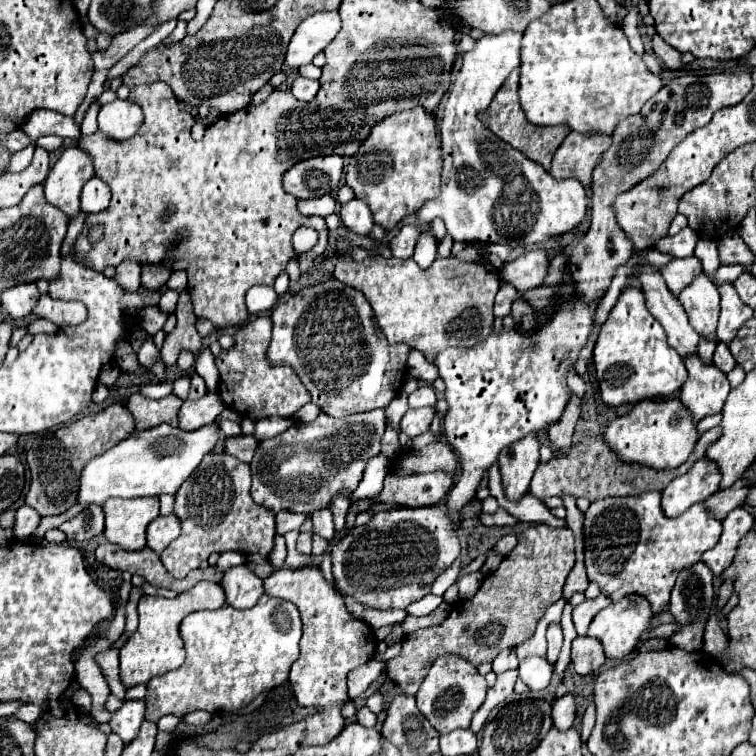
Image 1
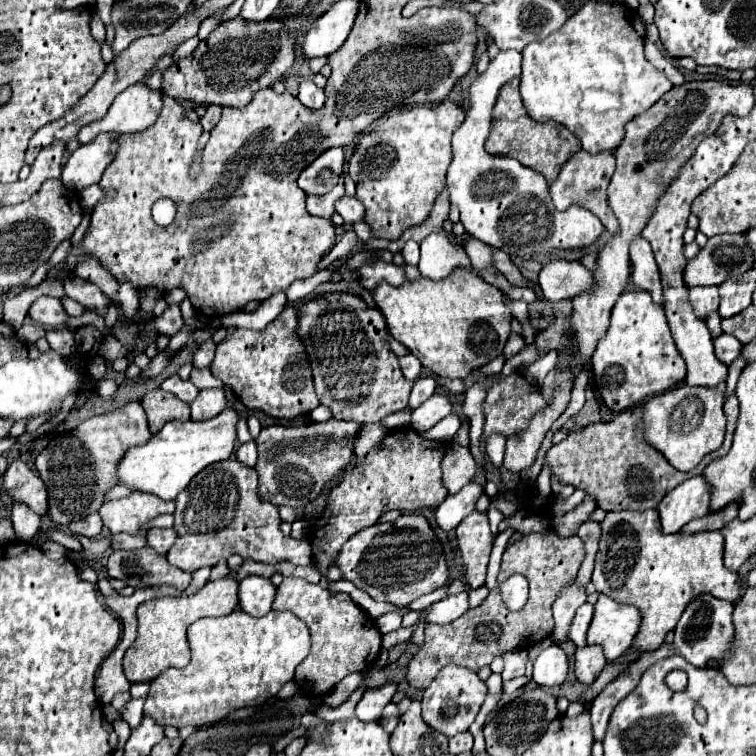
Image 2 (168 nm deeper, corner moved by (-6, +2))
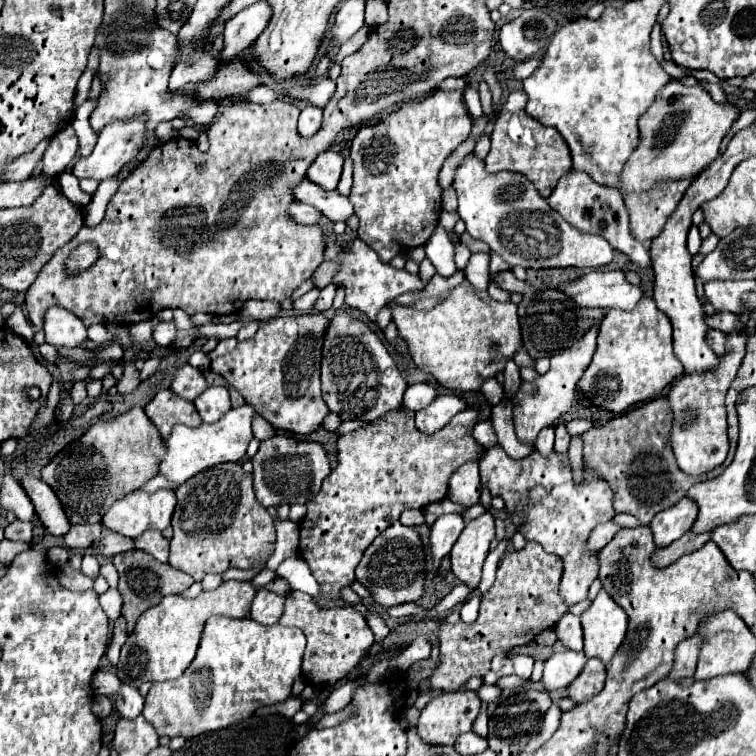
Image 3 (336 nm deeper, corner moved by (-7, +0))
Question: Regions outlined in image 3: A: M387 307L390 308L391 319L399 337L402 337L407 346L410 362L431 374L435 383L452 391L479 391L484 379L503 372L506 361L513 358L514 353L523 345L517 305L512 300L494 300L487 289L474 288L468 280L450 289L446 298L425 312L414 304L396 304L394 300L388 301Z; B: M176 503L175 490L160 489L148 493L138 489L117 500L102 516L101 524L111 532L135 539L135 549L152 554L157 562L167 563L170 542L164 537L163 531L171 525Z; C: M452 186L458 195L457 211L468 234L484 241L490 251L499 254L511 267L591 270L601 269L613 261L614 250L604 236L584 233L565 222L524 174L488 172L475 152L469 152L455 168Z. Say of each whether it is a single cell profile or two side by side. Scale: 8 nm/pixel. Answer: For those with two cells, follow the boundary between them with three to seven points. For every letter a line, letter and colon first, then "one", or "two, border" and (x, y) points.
A: one
B: two, border (162, 531), (152, 528), (146, 529), (135, 539)
C: one

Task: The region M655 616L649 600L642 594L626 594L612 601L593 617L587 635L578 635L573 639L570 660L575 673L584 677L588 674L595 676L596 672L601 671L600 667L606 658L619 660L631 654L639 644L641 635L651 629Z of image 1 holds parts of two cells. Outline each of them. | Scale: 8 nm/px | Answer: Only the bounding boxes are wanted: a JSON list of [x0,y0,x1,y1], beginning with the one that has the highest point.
[[587,594,656,658],[570,635,606,676]]

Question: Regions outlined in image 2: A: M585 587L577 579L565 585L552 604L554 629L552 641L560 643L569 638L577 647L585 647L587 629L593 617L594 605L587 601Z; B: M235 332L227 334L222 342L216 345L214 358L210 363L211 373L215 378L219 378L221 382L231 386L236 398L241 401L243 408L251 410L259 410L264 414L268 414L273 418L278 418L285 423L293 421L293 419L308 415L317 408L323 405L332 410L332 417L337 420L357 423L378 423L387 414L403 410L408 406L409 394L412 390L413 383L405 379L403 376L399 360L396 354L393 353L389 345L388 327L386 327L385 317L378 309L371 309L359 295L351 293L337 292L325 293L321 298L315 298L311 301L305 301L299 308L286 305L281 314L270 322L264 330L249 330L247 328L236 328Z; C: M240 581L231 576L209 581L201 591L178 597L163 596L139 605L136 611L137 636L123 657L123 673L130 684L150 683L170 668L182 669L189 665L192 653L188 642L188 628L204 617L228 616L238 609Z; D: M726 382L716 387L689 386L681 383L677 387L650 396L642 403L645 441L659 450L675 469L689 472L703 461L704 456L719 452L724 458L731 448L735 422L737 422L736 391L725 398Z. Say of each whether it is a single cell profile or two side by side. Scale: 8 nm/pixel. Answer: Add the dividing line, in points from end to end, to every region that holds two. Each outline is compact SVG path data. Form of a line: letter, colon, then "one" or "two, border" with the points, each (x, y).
A: two, border (585, 602), (570, 619), (566, 631), (568, 637)
B: two, border (298, 308), (296, 331), (307, 354), (313, 387), (321, 404)
C: one
D: two, border (724, 400), (725, 432), (722, 444), (717, 450)

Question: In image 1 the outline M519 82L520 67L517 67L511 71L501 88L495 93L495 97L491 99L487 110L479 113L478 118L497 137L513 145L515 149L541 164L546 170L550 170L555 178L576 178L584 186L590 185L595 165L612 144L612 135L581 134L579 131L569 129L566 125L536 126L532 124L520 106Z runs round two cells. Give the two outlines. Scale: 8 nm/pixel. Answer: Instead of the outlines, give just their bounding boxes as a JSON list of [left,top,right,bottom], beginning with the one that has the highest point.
[[478,67,569,170],[550,129,612,186]]

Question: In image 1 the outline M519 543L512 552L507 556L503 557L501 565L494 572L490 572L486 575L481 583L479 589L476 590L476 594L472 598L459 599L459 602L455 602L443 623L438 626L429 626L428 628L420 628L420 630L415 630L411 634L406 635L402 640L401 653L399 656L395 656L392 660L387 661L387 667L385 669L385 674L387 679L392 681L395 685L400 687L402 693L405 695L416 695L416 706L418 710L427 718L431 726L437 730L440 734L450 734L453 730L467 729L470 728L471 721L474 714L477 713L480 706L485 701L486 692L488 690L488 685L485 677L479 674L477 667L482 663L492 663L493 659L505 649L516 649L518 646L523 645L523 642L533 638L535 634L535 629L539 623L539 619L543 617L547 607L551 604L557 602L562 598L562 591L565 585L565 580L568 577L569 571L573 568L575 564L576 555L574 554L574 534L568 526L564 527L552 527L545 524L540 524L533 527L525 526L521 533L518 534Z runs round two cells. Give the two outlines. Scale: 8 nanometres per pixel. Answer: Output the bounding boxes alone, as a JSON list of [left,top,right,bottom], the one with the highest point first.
[[385,524,576,695],[416,654,488,734]]

